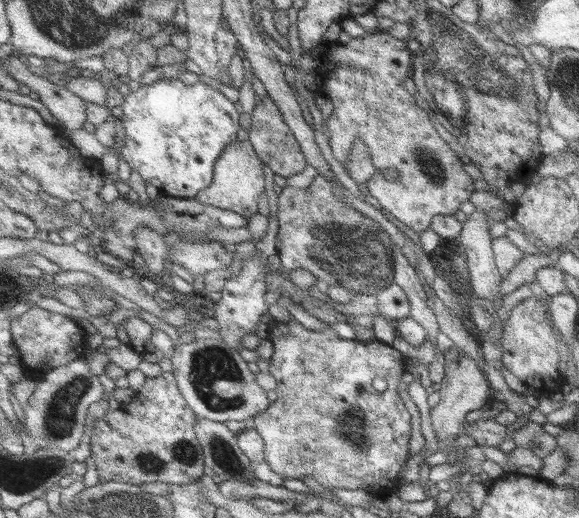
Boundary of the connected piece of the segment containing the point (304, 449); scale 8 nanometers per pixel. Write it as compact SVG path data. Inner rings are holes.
M293 316L288 321L279 322L274 324L272 329L272 342L275 344L274 354L271 358L270 373L279 380L276 393L278 399L271 404L271 407L262 414L259 414L255 419L254 428L263 436L266 443L266 458L270 463L271 468L281 474L285 480L303 480L307 476L311 476L313 480L316 480L324 486L327 490L333 490L333 488L345 488L345 490L365 490L371 495L375 495L378 498L383 498L397 491L397 488L401 485L399 480L399 472L405 465L405 462L409 460L409 439L411 433L411 416L405 408L402 399L399 396L398 388L402 382L402 376L406 371L405 367L405 349L395 344L393 346L387 346L387 343L379 341L366 341L365 339L343 339L339 337L339 334L331 327L331 323L325 323L325 328L322 330L311 330L303 327ZM376 378L384 379L387 383L387 390L384 392L376 391L373 386L373 380Z

